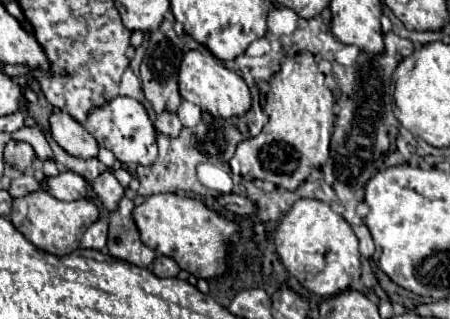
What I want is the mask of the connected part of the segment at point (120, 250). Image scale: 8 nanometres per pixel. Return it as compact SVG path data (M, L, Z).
M123 197L119 207L109 213L109 255L115 259L129 261L139 267L149 267L155 259L155 251L143 245L139 239L139 229L133 221L133 201Z

